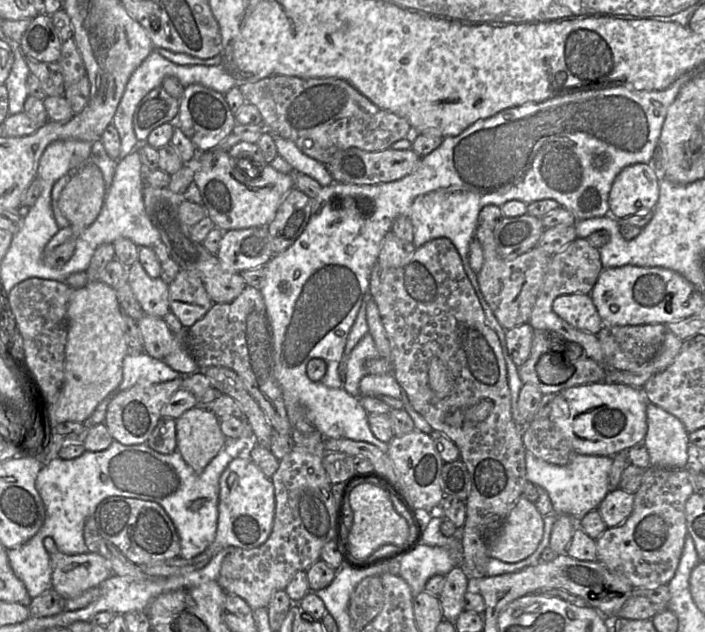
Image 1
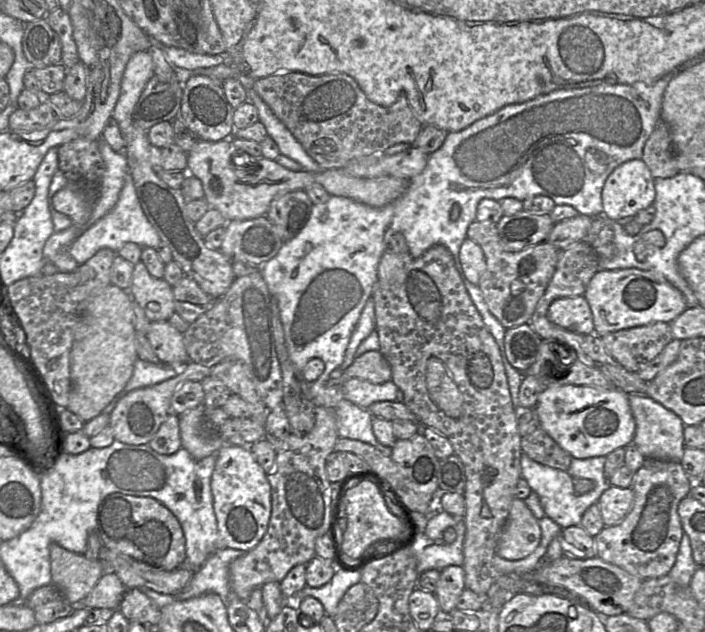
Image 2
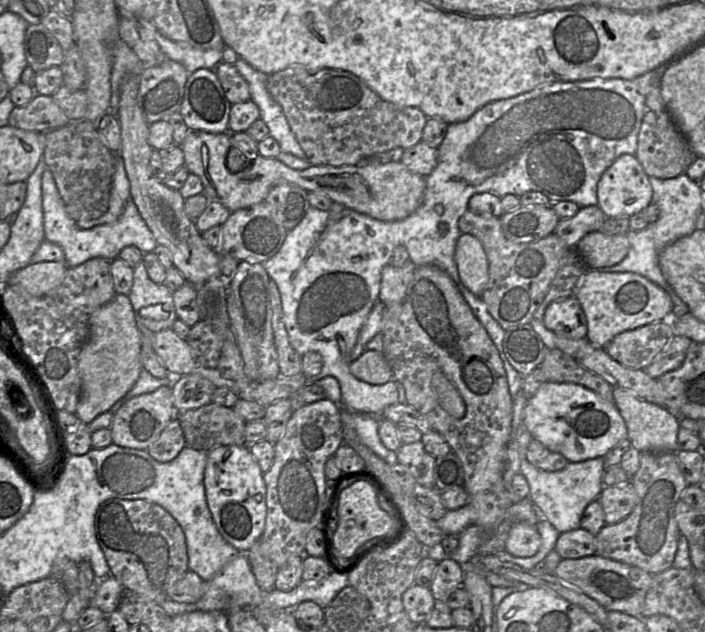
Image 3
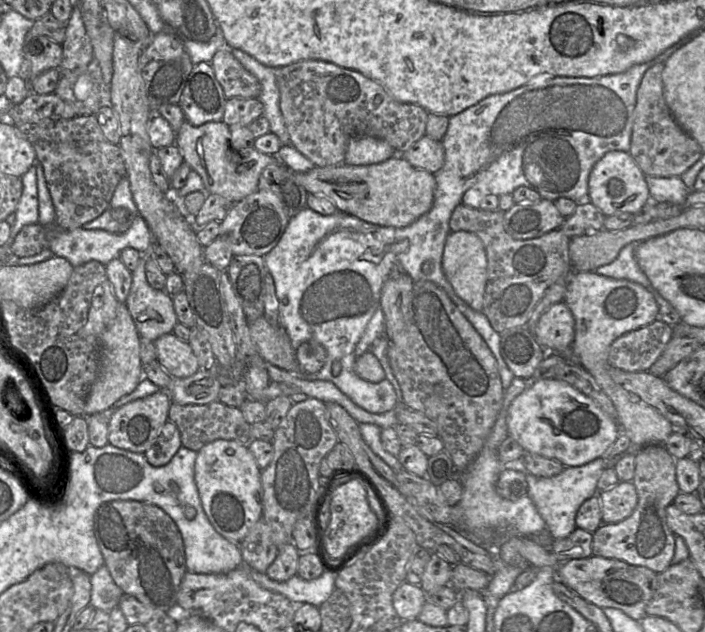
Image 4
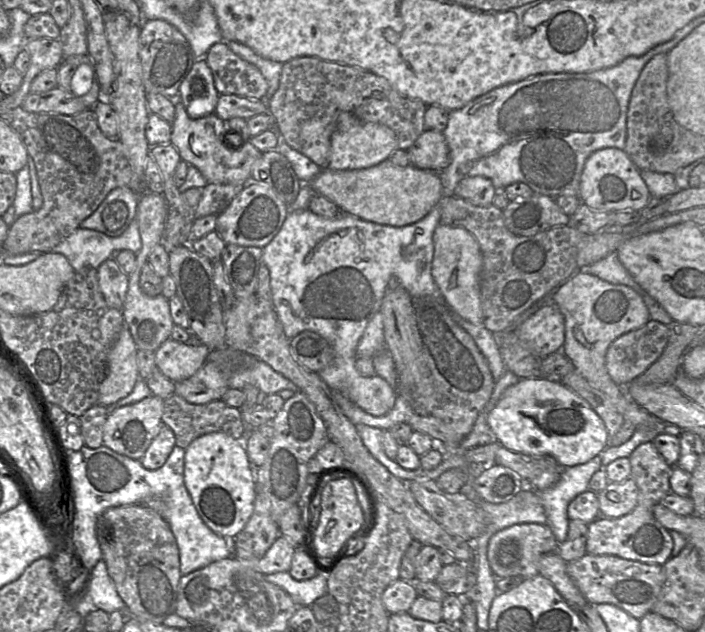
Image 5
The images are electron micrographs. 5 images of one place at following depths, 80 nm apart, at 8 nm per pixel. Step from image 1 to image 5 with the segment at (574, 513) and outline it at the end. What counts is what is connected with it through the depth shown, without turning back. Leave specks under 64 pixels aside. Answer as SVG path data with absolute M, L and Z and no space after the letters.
M600 455L590 461L563 469L560 480L552 488L536 491L544 508L547 525L557 543L567 538L569 518L567 507L579 494L589 490L589 481L593 474L602 468Z

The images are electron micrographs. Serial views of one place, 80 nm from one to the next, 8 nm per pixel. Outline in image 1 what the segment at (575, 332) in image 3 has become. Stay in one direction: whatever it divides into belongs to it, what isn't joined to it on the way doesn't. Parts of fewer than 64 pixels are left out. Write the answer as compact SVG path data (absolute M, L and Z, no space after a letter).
M590 294L558 296L553 301L552 310L561 319L581 331L597 335L603 327Z

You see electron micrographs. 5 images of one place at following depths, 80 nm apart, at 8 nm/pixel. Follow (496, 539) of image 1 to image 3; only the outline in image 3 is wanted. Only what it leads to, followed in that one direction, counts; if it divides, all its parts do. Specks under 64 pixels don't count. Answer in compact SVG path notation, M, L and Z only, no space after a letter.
M517 522L509 530L504 550L516 557L532 557L541 546L541 538L536 526Z

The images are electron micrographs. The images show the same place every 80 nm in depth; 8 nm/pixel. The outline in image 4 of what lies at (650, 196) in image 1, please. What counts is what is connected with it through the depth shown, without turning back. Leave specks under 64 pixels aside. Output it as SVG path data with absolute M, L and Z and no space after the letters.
M607 152L592 168L588 180L589 201L608 216L619 213L635 215L649 200L650 193L644 173L629 152Z

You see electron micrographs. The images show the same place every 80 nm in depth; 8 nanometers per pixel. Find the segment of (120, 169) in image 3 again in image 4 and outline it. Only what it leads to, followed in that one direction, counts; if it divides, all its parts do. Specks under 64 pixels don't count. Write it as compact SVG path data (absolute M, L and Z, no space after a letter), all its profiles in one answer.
M124 176L117 184L108 208L96 219L83 224L84 229L102 229L111 233L123 233L138 215L130 189L130 182Z

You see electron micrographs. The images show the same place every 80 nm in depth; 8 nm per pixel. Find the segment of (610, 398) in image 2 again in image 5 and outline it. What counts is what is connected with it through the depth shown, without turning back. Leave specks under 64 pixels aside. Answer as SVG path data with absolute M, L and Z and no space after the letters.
M519 379L487 410L487 423L503 447L530 456L550 456L563 467L584 464L609 446L602 419L559 380Z

